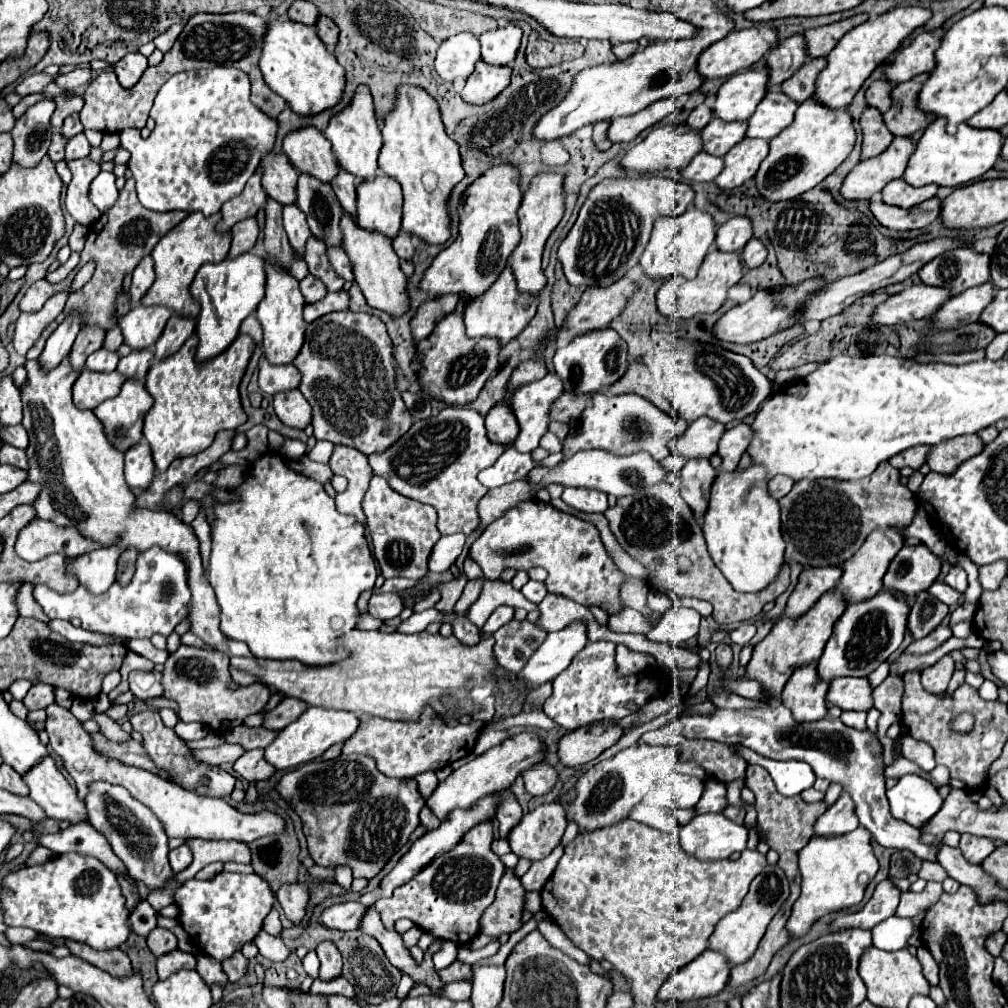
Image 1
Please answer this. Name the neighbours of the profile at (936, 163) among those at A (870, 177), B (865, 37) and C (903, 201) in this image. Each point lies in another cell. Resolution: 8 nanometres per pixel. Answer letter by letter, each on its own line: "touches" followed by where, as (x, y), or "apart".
A: touches (908, 159)
B: apart
C: touches (918, 187)

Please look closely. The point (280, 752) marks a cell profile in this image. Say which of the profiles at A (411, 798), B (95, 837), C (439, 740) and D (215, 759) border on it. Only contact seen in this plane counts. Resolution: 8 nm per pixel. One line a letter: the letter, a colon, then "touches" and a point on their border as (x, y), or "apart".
A: touches (299, 764)
B: apart
C: touches (355, 730)
D: apart

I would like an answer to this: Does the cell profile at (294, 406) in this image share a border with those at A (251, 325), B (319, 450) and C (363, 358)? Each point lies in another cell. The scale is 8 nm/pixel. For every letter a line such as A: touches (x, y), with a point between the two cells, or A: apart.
A: apart
B: apart
C: touches (303, 395)

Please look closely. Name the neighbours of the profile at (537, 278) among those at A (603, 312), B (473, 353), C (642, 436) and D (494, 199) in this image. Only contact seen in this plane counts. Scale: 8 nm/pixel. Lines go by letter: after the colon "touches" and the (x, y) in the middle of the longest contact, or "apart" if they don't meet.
A: apart
B: apart
C: apart
D: touches (518, 226)

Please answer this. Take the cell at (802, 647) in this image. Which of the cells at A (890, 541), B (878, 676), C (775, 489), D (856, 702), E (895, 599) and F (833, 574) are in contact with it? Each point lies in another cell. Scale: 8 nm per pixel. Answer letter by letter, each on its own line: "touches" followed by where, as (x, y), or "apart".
A: touches (842, 594)
B: apart
C: apart
D: apart
E: touches (831, 632)
F: touches (810, 607)

